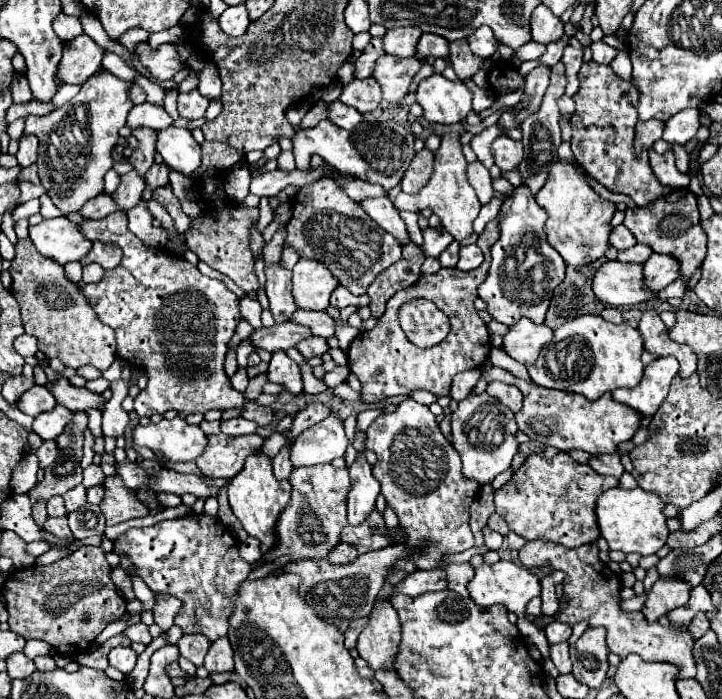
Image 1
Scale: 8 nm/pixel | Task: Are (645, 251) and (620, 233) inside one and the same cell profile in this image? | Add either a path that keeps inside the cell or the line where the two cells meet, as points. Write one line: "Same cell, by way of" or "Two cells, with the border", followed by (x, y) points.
Two cells, with the border (618, 251), (633, 247), (637, 243)

